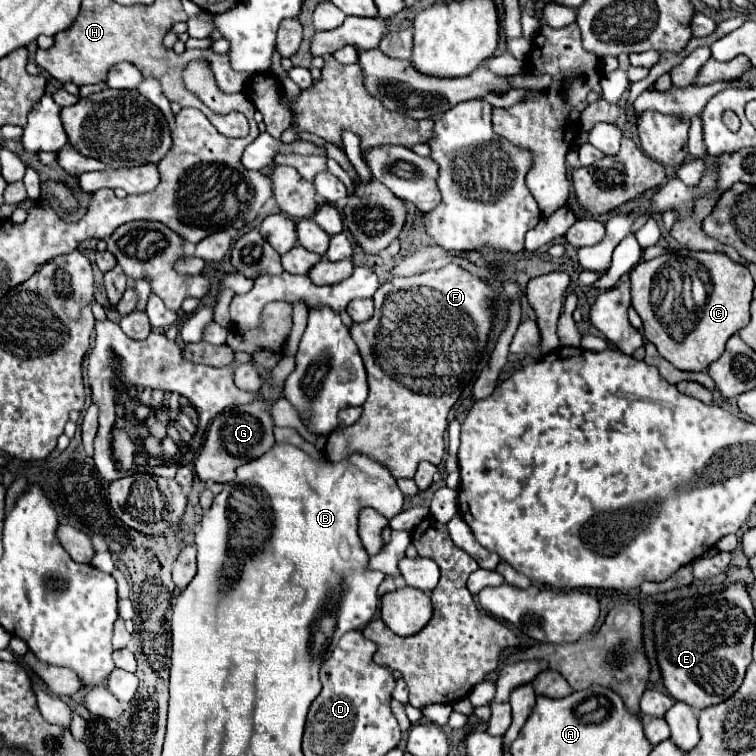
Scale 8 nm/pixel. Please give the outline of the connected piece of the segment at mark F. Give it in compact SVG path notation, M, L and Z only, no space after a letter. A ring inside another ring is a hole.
M453 262L441 270L431 270L411 278L391 278L381 284L373 296L373 318L365 324L351 326L351 338L355 340L367 370L369 398L363 404L361 418L353 426L337 428L329 434L325 444L327 460L341 462L359 452L383 464L393 478L413 478L421 460L439 466L445 456L443 434L447 430L447 414L465 384L473 378L475 368L481 360L491 328L489 306L495 298L499 296L491 286Z

